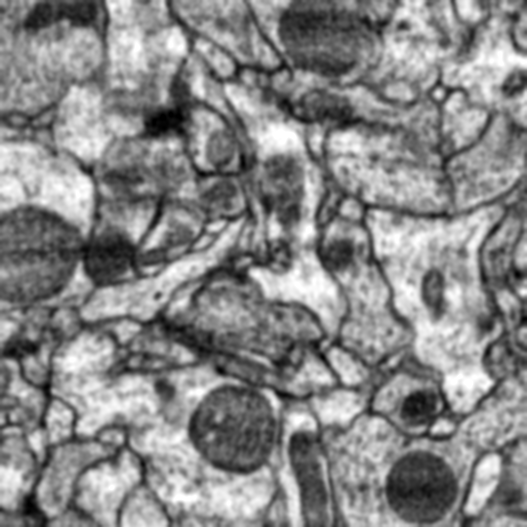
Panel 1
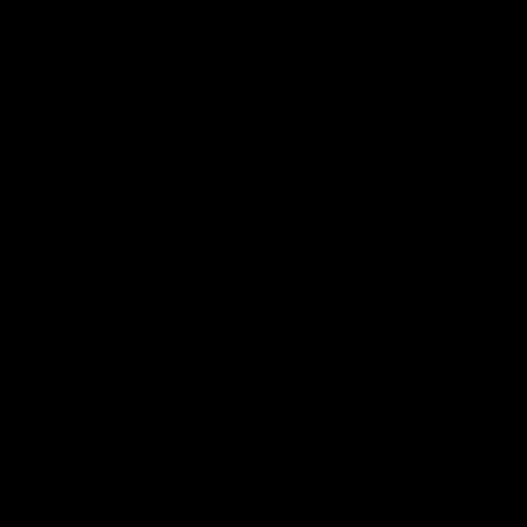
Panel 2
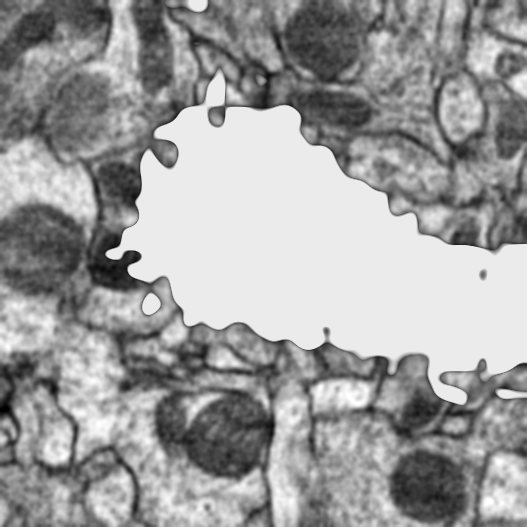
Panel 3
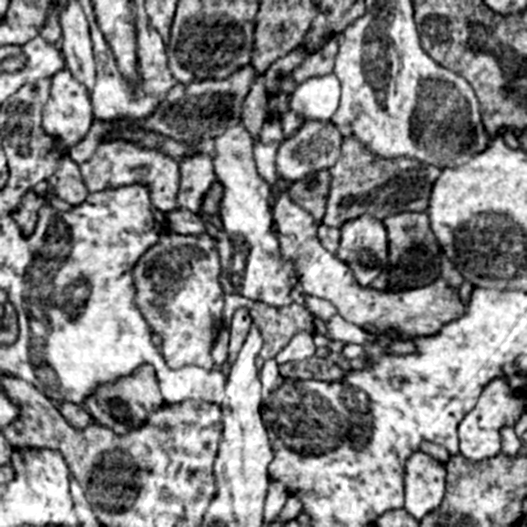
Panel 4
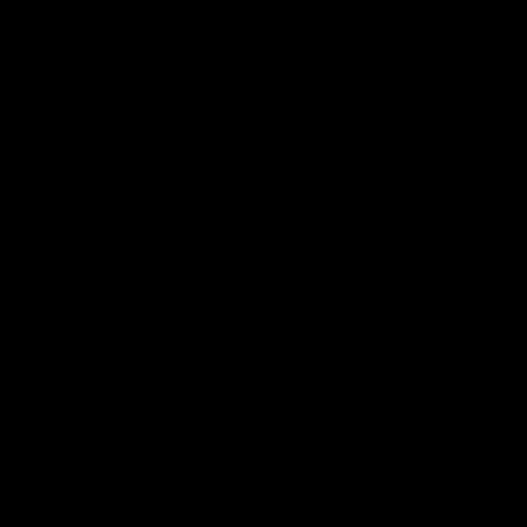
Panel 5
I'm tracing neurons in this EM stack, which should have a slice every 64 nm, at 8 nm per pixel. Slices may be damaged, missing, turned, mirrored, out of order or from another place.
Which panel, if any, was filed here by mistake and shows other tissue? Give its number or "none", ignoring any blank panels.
none

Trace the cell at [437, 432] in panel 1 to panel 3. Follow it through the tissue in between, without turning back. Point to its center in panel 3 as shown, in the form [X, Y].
[456, 424]

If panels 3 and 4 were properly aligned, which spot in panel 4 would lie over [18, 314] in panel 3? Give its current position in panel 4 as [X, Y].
[518, 314]

